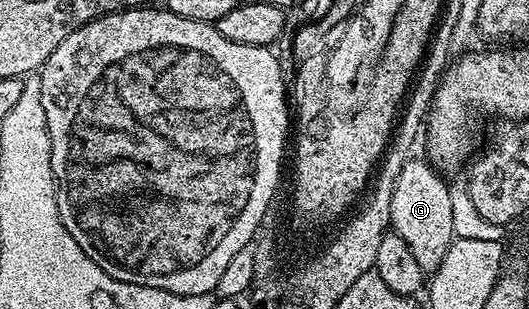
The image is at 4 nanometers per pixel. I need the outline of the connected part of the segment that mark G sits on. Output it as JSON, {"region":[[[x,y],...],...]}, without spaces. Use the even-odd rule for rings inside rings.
{"region":[[[409,159],[394,185],[394,197],[390,197],[390,227],[406,245],[410,245],[410,253],[414,253],[425,273],[434,273],[442,265],[446,249],[450,249],[454,238],[451,193],[449,184],[440,180],[443,178],[436,168],[420,159]]]}

